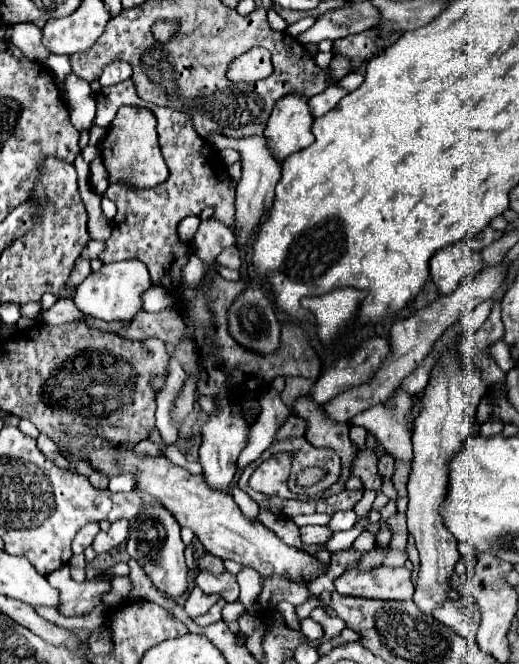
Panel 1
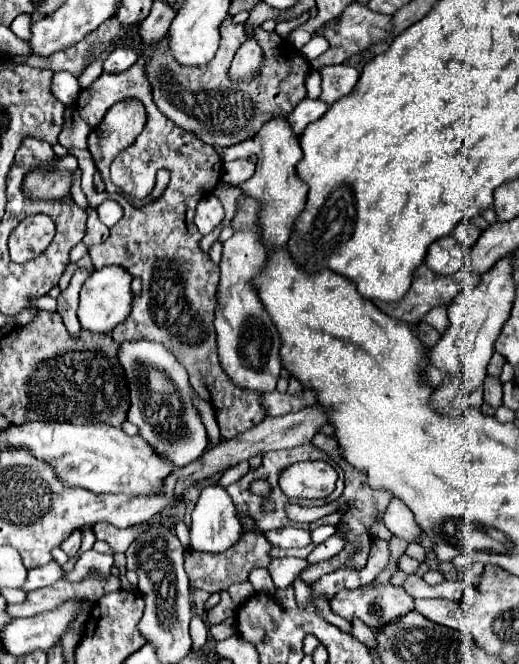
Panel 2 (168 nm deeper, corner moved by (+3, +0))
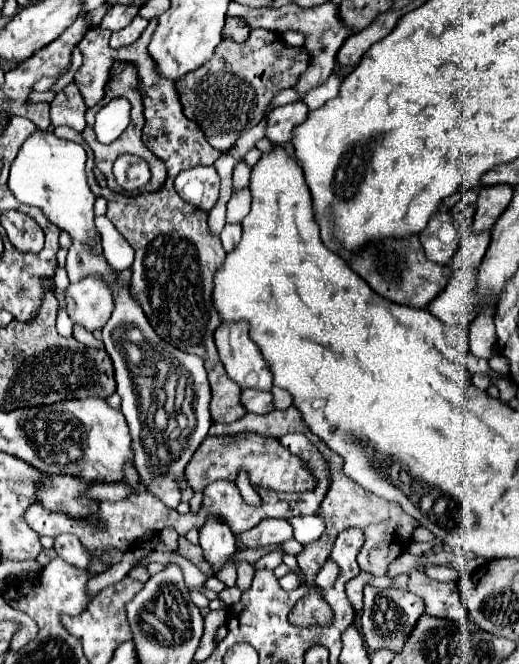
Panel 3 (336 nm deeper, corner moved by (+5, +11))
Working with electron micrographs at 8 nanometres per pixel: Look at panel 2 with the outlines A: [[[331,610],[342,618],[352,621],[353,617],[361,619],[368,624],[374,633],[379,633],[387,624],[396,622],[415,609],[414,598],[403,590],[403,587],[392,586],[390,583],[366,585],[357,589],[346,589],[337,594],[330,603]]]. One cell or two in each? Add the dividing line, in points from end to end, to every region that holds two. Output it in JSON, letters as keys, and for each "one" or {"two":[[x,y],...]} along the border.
{"A":"one"}

